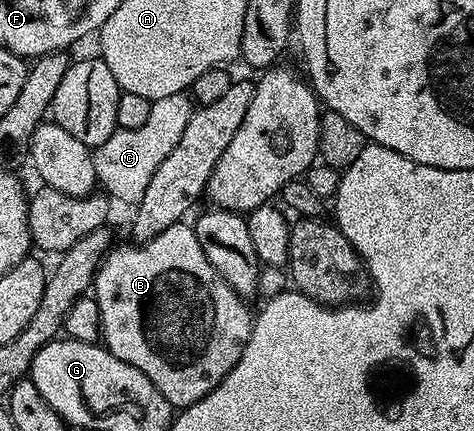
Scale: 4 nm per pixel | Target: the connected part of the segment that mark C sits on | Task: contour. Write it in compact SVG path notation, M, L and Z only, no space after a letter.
M182 93L153 100L151 118L143 125L143 129L118 129L103 141L103 145L92 148L95 165L95 177L100 190L110 200L118 199L121 203L135 205L143 197L147 185L151 185L151 177L155 169L163 165L163 160L170 155L171 149L183 137L183 129L187 129L187 121L191 121L195 103L189 100L188 94Z

